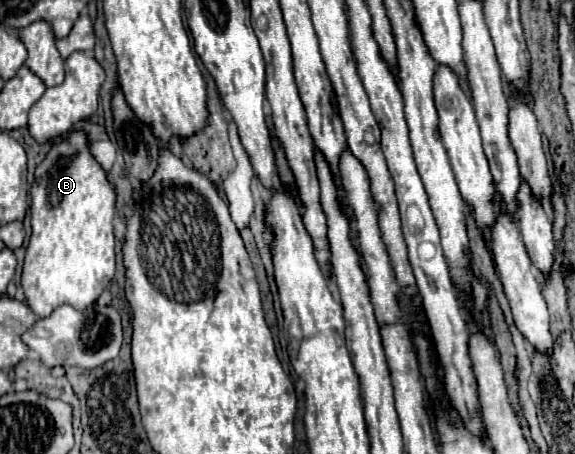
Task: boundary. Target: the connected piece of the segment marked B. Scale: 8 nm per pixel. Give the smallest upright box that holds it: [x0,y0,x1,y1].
[21,130,117,318]

